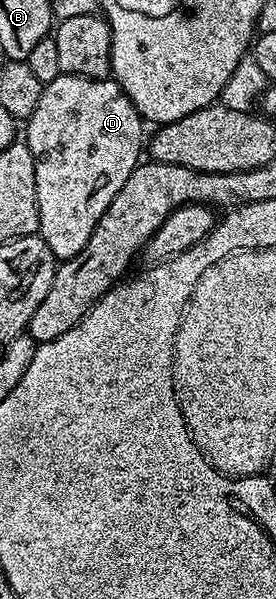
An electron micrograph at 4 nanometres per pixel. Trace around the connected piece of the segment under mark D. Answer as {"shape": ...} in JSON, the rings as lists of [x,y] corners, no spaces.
{"shape":[[[60,74],[55,80],[44,83],[39,96],[39,108],[27,120],[23,130],[24,141],[35,156],[35,192],[39,196],[39,236],[59,260],[74,258],[91,240],[99,216],[107,212],[107,204],[115,200],[115,192],[127,184],[127,176],[142,161],[141,113],[119,88],[108,78],[84,78],[74,74]]]}

